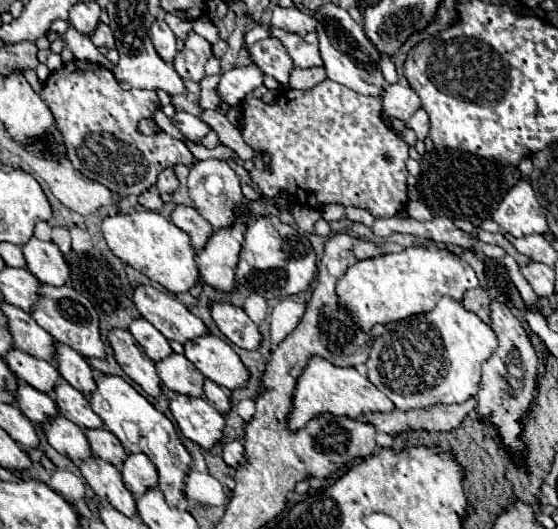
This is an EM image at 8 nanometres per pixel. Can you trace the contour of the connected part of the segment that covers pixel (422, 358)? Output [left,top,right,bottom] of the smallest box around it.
[367,297,497,411]

